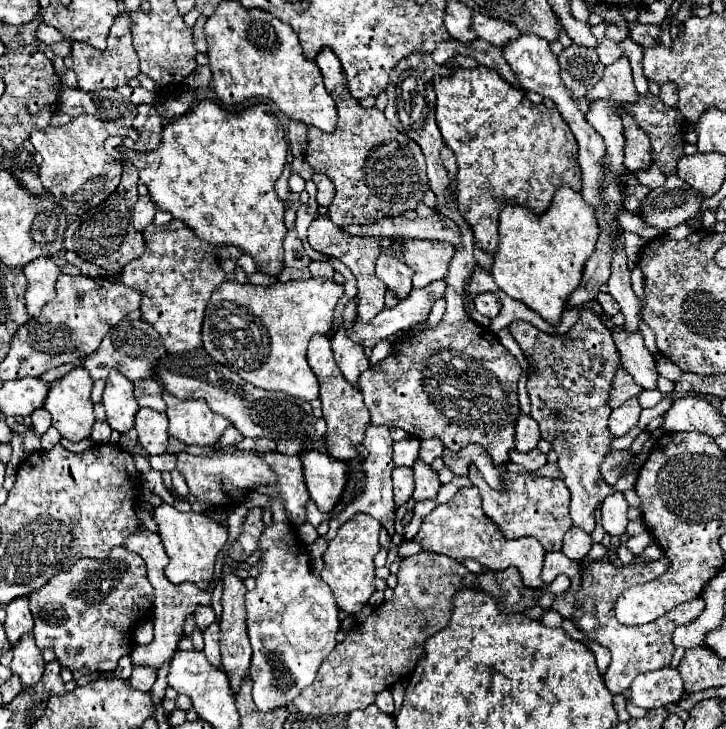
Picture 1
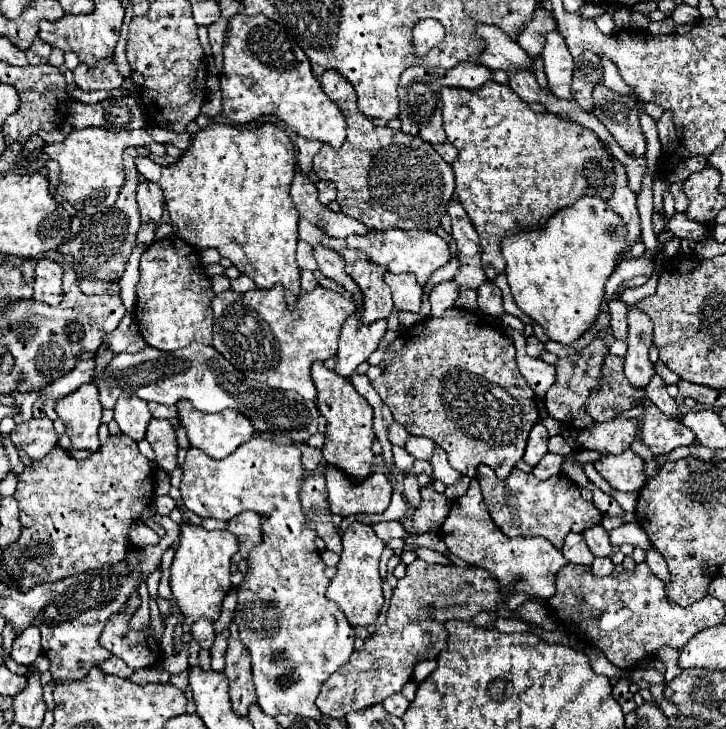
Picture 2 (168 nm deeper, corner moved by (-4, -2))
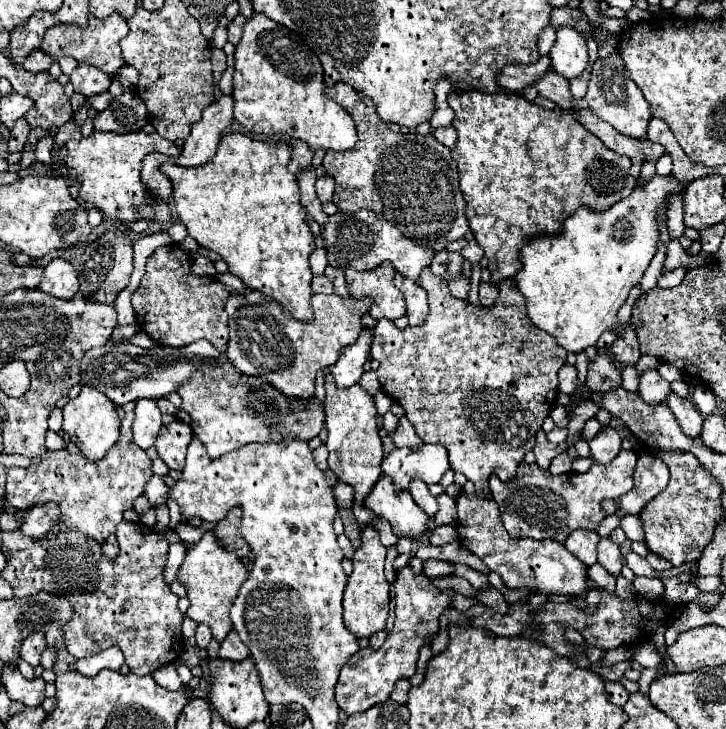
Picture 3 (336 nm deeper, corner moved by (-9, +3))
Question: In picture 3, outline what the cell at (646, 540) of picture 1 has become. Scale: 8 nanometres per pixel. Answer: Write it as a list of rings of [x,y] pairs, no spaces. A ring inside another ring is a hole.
[[[628,552],[626,554],[626,564],[628,564],[628,568],[636,574],[636,576],[650,576],[650,578],[654,578],[656,576],[656,572],[650,568],[650,564],[646,562],[646,558],[640,558],[636,552]]]

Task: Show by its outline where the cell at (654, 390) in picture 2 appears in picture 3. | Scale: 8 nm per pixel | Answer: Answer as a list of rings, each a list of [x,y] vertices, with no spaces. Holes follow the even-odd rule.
[[[674,392],[668,396],[666,404],[674,412],[674,416],[676,416],[678,424],[682,426],[684,434],[692,436],[692,438],[700,438],[700,426],[704,422],[704,416],[700,416],[700,412],[696,410],[696,406],[690,400],[680,398]]]

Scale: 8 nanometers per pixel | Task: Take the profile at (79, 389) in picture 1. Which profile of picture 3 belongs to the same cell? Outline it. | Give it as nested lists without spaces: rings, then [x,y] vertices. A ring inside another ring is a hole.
[[[84,386],[80,396],[70,400],[62,408],[62,412],[64,412],[62,430],[70,436],[70,442],[74,442],[88,460],[92,460],[92,462],[100,460],[116,444],[116,440],[120,436],[120,418],[116,414],[116,406],[96,388]]]

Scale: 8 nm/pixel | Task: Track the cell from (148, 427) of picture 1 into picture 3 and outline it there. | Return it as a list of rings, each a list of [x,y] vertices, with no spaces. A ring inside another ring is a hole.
[[[174,420],[168,426],[162,426],[156,438],[156,452],[168,468],[182,470],[186,460],[186,450],[192,438],[194,438],[192,426],[184,424],[182,420]]]

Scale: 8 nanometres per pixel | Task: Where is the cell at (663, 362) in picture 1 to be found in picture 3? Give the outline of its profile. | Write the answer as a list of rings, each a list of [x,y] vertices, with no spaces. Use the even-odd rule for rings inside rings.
[[[662,362],[662,364],[660,364],[660,368],[658,368],[658,372],[660,372],[660,374],[664,374],[668,382],[682,380],[682,372],[680,372],[676,366],[672,366],[672,364],[666,364],[666,362]]]

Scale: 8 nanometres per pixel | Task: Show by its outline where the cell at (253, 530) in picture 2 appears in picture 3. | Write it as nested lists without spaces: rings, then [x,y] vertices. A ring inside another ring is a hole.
[[[240,508],[230,510],[228,516],[222,522],[218,522],[212,532],[214,532],[216,540],[220,540],[220,544],[224,544],[224,548],[228,548],[230,552],[236,552],[238,558],[246,558],[250,552],[250,546],[246,544],[246,540],[238,532],[240,514],[242,514]]]

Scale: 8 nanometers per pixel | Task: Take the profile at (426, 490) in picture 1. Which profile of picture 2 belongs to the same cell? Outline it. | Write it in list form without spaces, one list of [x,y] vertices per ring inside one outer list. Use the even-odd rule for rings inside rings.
[[[429,483],[421,489],[421,505],[413,513],[413,527],[417,533],[439,533],[447,513],[447,497],[443,493],[437,493],[433,483]]]

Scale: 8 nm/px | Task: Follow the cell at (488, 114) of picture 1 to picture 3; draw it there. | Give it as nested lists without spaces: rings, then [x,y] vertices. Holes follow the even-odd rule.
[[[452,92],[448,96],[448,104],[452,106],[454,110],[454,120],[452,120],[452,126],[456,128],[458,132],[458,140],[456,140],[456,146],[452,150],[452,156],[454,156],[454,162],[458,166],[458,174],[460,174],[460,190],[464,194],[464,200],[466,200],[466,218],[468,218],[468,226],[470,226],[470,232],[474,234],[478,246],[484,250],[486,258],[488,258],[488,270],[490,270],[490,278],[494,284],[510,278],[510,276],[516,276],[516,272],[522,268],[518,256],[520,256],[520,248],[536,238],[536,236],[558,236],[562,232],[562,224],[568,216],[572,216],[578,208],[586,206],[590,210],[608,210],[610,206],[614,206],[616,202],[620,202],[622,198],[630,196],[634,186],[636,186],[636,180],[632,178],[630,174],[630,158],[628,156],[620,156],[612,150],[608,150],[602,140],[598,136],[594,136],[592,132],[588,132],[572,114],[564,112],[564,110],[546,110],[546,108],[540,108],[536,106],[534,102],[526,100],[524,96],[520,94],[484,94],[484,92],[462,92],[462,94],[456,94]]]

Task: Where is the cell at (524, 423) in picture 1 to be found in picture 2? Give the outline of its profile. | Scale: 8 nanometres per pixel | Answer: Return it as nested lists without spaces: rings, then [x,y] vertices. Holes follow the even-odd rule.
[[[533,425],[531,433],[529,433],[529,439],[527,439],[527,449],[525,449],[525,455],[523,455],[523,461],[531,467],[535,467],[539,463],[539,459],[543,459],[543,455],[547,453],[547,439],[549,439],[549,433],[543,425]]]

